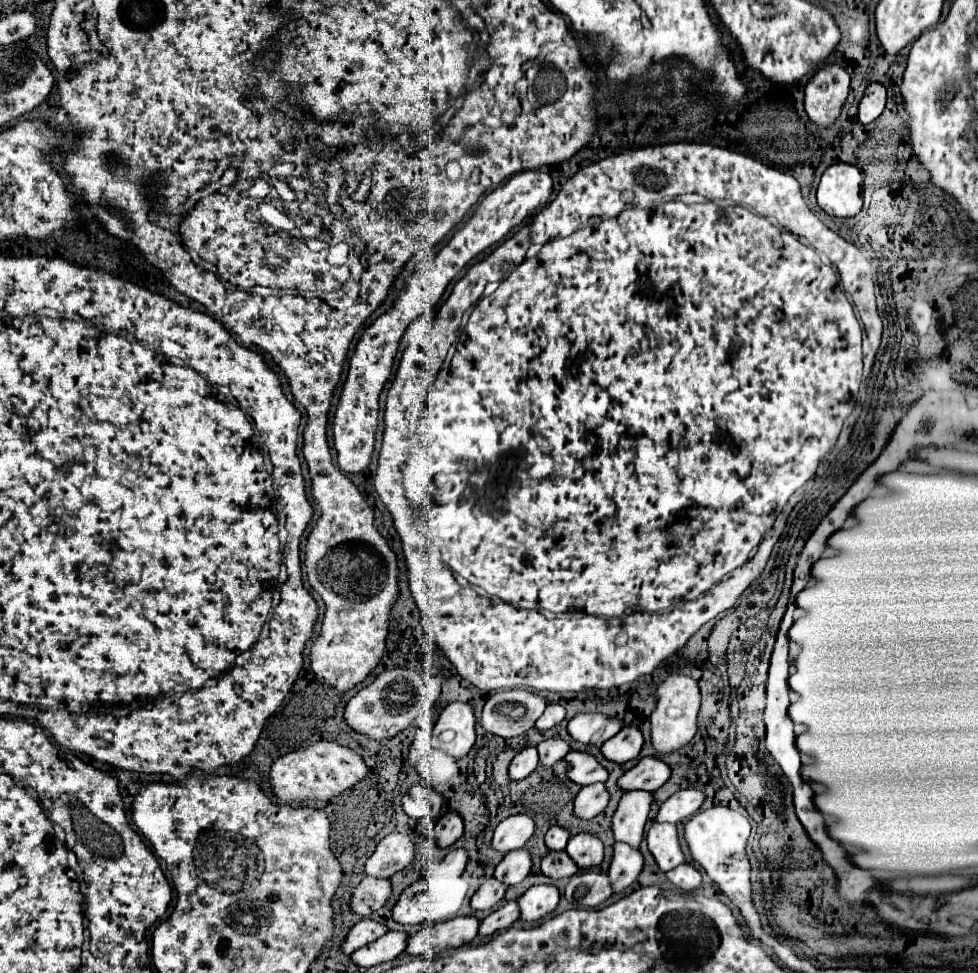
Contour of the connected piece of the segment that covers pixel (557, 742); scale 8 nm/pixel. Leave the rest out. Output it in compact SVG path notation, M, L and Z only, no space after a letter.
M561 737L557 739L545 739L537 745L537 751L539 751L539 761L545 765L545 767L551 767L553 763L557 763L559 759L563 759L567 753L569 753L569 743L563 741Z

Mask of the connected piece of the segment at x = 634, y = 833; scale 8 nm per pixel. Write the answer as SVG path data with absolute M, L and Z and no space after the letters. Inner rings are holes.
M625 791L623 793L619 807L613 815L615 841L623 841L635 849L639 847L651 803L653 803L651 791Z

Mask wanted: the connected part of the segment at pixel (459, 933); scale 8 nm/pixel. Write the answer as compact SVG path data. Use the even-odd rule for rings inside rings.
M463 915L457 919L449 919L445 923L437 923L433 927L425 927L415 937L409 937L407 953L409 955L425 955L429 951L441 953L451 947L471 943L477 937L479 923L481 921L475 915Z

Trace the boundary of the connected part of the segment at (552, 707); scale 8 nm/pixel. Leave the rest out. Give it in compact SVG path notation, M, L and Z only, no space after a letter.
M549 703L545 713L537 719L535 727L537 729L551 729L551 727L559 725L563 719L565 719L565 707L559 703Z

